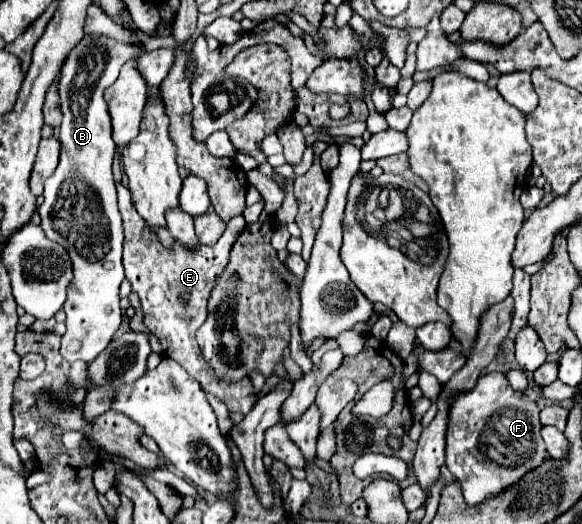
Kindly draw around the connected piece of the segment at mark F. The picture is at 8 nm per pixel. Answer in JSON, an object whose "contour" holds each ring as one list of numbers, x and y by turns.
{"contour":[[485,373,469,393,449,399,449,425,445,433,445,465,463,489,467,505,479,505,513,487,525,473,547,459,541,441,539,407,527,395,513,391,503,373]]}

